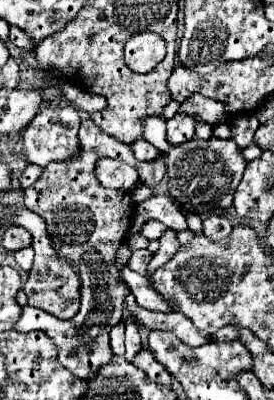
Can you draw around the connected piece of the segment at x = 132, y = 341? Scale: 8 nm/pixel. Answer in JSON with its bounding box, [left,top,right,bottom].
[125,314,141,362]

